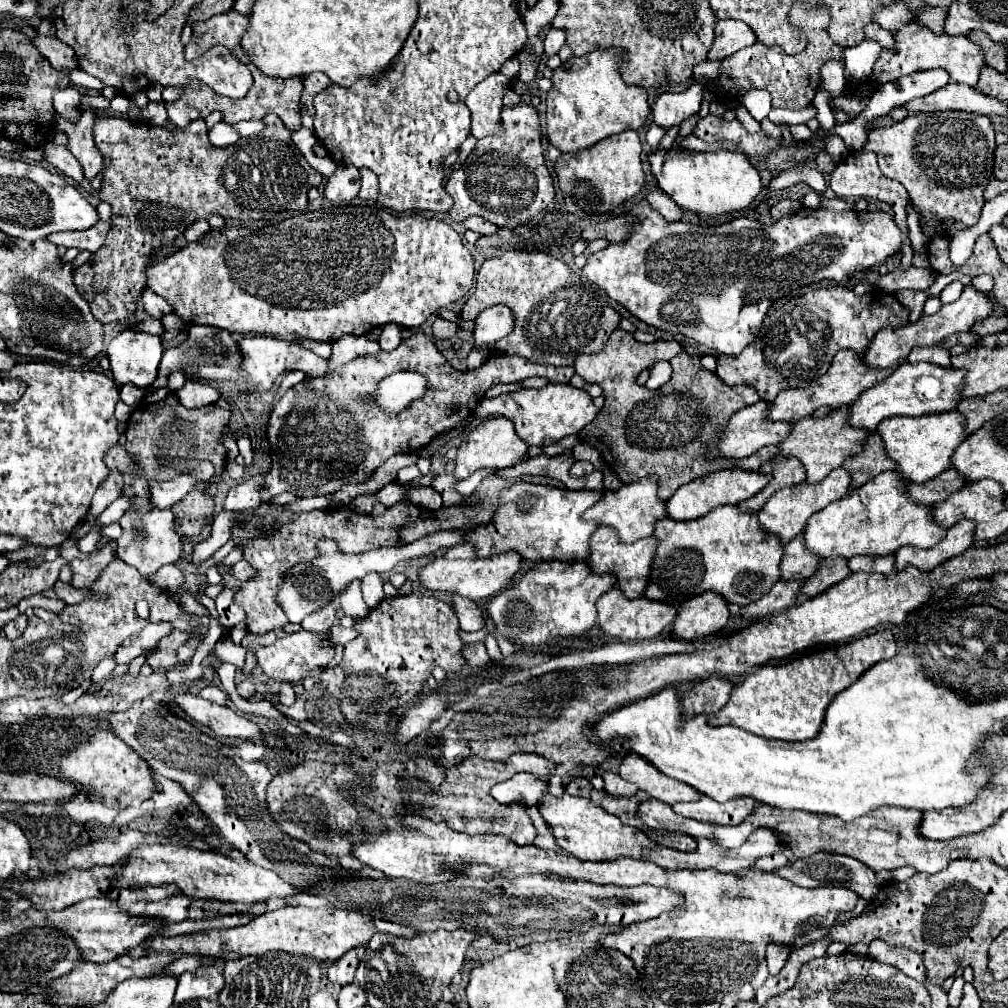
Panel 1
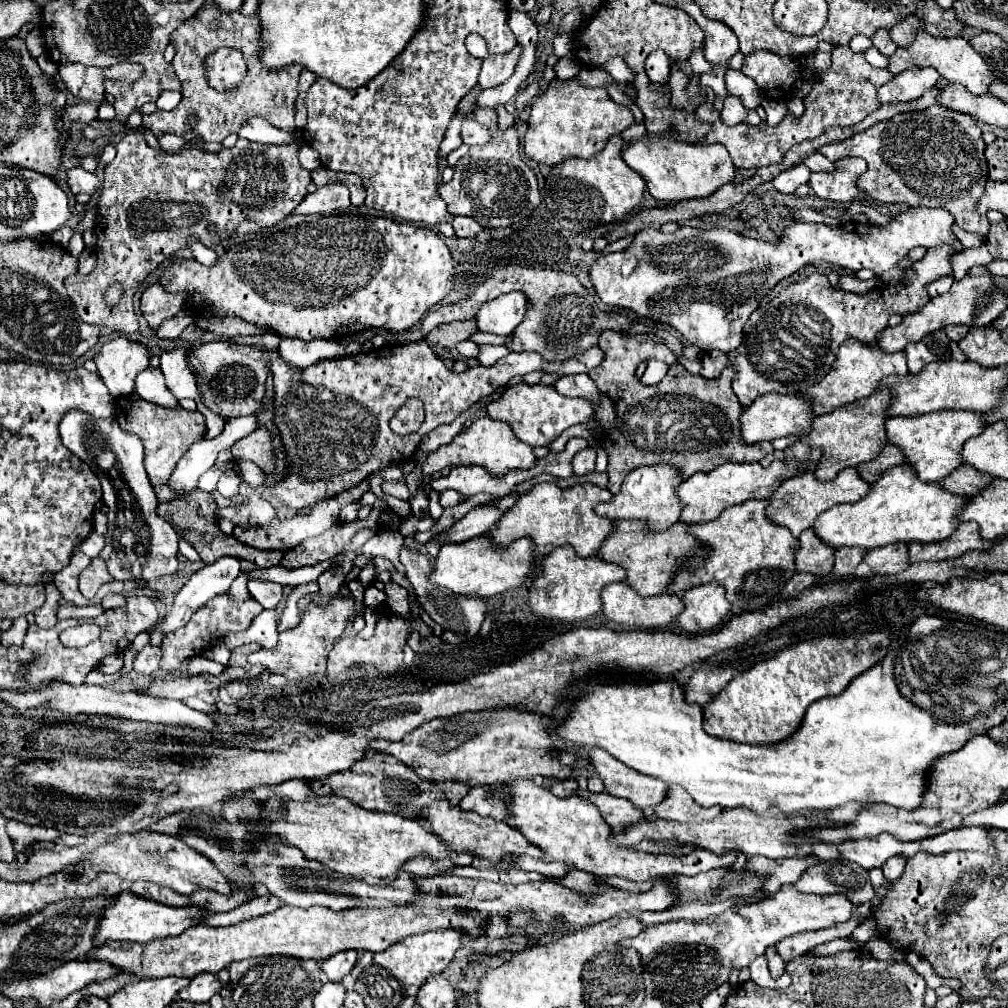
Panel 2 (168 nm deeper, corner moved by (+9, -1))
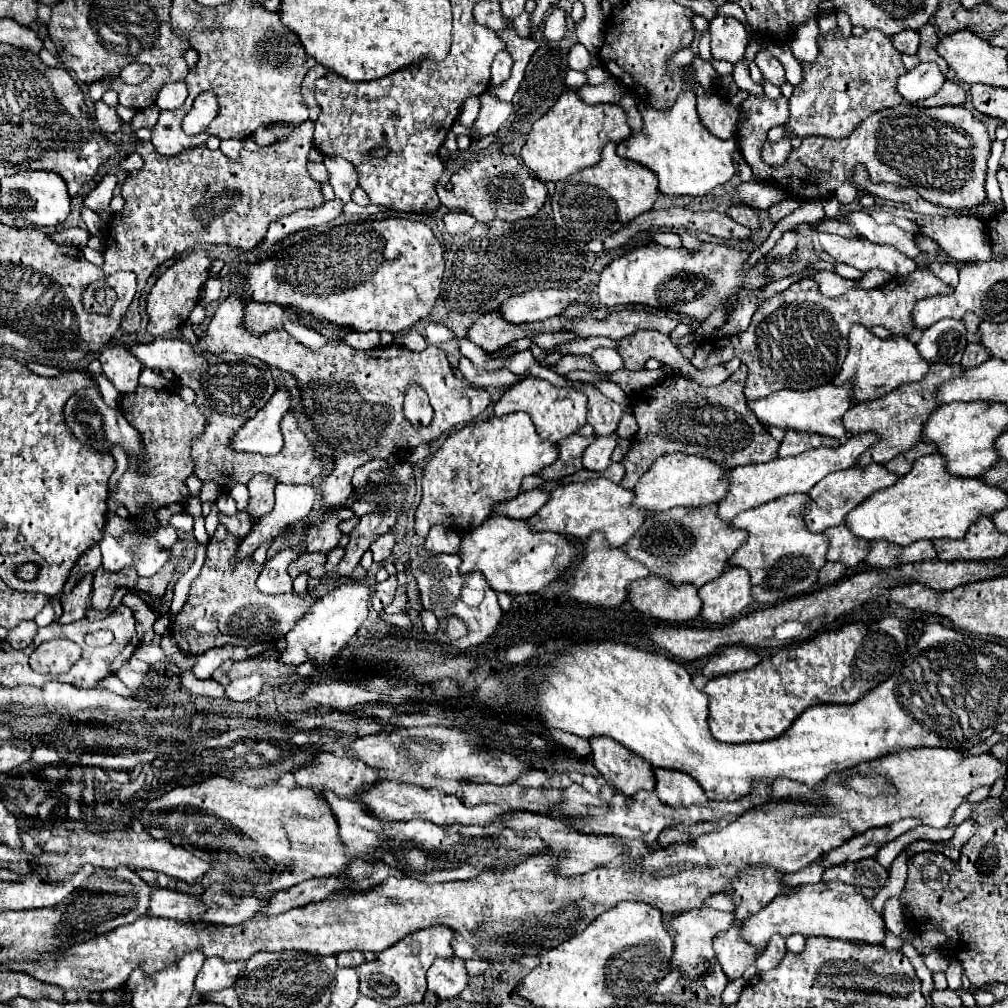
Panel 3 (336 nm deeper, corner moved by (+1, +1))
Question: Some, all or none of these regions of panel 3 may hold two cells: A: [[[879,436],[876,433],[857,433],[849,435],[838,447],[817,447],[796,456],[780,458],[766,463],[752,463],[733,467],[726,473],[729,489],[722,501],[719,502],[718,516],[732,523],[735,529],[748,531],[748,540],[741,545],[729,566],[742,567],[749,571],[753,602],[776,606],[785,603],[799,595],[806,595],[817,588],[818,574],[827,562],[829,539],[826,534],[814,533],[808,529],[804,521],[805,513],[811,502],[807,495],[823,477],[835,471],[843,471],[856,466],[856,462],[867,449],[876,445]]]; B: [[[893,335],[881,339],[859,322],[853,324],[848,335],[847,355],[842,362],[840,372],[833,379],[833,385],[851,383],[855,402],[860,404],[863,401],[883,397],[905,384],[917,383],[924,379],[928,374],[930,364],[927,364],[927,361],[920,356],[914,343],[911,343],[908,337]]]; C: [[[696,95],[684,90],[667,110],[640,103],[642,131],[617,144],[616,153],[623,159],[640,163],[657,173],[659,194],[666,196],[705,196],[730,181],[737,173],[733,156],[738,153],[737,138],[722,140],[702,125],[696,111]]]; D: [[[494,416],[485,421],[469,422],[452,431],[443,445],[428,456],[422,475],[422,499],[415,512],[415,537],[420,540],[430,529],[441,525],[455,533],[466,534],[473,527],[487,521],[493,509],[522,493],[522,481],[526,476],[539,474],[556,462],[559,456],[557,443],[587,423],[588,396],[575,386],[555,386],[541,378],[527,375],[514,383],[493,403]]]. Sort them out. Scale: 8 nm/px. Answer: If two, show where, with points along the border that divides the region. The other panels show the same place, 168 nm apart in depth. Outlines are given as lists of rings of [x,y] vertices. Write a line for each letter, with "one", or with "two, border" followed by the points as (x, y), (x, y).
A: two, border (806, 494), (785, 494), (739, 512), (730, 521)
B: one
C: one
D: two, border (494, 416), (509, 412), (525, 412), (530, 417), (535, 430), (545, 440), (556, 444)

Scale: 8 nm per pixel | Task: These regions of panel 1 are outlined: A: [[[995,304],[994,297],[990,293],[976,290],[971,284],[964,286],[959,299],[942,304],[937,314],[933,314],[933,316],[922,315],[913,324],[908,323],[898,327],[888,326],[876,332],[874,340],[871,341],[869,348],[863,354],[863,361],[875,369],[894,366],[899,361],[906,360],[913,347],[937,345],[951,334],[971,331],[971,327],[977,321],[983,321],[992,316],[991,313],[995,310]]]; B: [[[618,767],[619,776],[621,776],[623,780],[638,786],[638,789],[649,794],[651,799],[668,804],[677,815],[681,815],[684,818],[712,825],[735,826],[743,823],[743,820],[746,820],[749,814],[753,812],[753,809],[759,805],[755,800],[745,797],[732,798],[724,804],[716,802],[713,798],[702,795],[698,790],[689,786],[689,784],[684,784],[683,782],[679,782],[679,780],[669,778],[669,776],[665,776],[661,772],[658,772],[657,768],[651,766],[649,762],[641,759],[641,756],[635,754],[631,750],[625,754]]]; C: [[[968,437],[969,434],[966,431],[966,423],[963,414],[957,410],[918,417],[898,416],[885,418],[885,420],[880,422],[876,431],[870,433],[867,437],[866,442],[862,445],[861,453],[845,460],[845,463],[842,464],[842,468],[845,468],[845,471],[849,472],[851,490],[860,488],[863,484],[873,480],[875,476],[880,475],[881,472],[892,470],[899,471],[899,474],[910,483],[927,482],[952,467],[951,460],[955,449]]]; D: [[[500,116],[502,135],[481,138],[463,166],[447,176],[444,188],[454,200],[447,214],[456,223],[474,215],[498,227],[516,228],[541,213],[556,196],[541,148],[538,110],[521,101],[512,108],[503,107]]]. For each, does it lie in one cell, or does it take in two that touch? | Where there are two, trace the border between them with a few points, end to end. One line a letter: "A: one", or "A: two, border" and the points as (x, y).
A: one
B: two, border (701, 794), (696, 800), (679, 801), (671, 806)
C: two, border (875, 432), (879, 434), (884, 444), (885, 453), (897, 464), (898, 470)
D: one

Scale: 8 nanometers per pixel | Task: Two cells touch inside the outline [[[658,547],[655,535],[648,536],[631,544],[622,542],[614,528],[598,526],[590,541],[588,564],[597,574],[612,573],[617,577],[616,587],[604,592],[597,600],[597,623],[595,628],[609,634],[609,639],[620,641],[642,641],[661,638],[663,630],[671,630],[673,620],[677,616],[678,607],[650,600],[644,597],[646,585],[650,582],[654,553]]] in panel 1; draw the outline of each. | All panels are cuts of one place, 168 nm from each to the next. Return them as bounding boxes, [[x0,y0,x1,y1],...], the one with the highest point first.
[[588,526,658,600],[595,588,678,641]]

